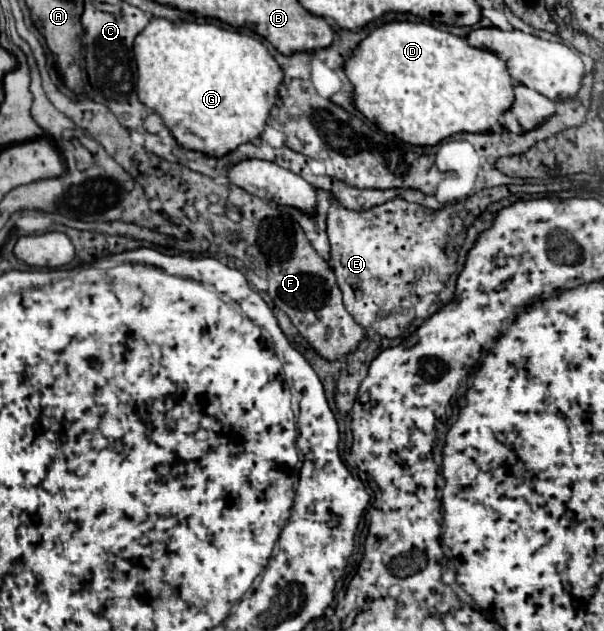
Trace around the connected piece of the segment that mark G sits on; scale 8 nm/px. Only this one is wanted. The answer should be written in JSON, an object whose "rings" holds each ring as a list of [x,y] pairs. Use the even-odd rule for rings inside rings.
{"rings":[[[151,19],[151,23],[137,35],[133,45],[135,61],[139,67],[137,95],[153,113],[157,113],[163,125],[171,131],[175,141],[189,151],[199,151],[207,157],[223,157],[243,143],[251,143],[261,137],[271,109],[279,97],[279,85],[283,83],[283,69],[271,57],[267,47],[235,29],[225,29],[215,23],[185,21],[173,23],[167,19]]]}

